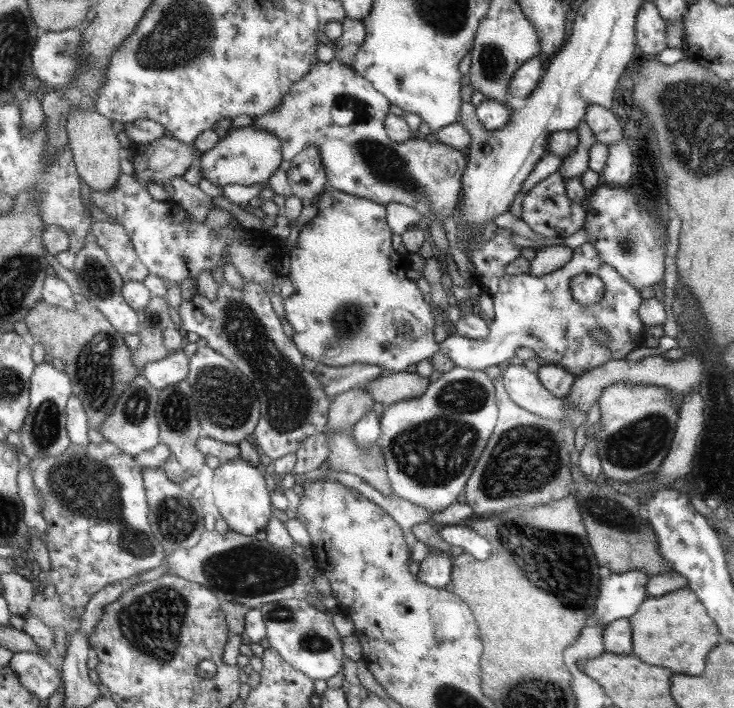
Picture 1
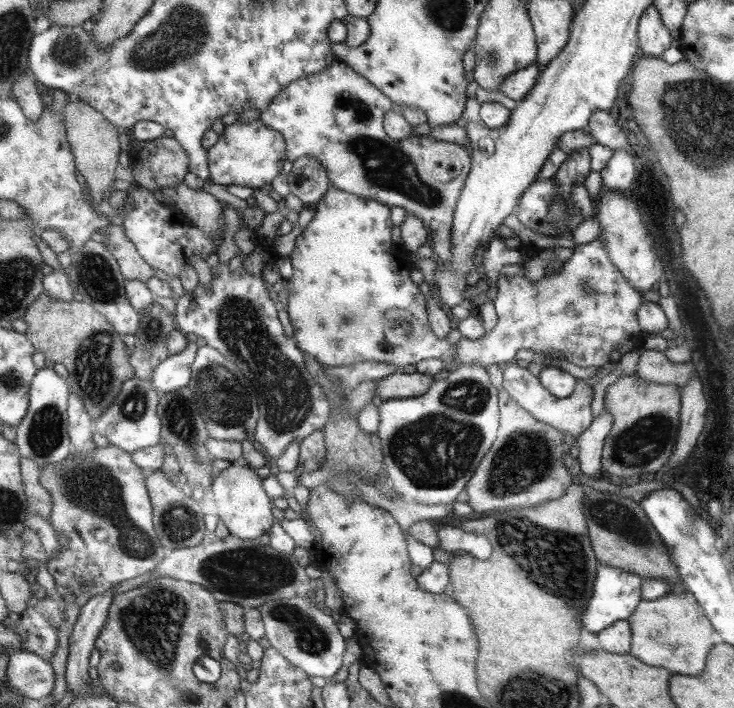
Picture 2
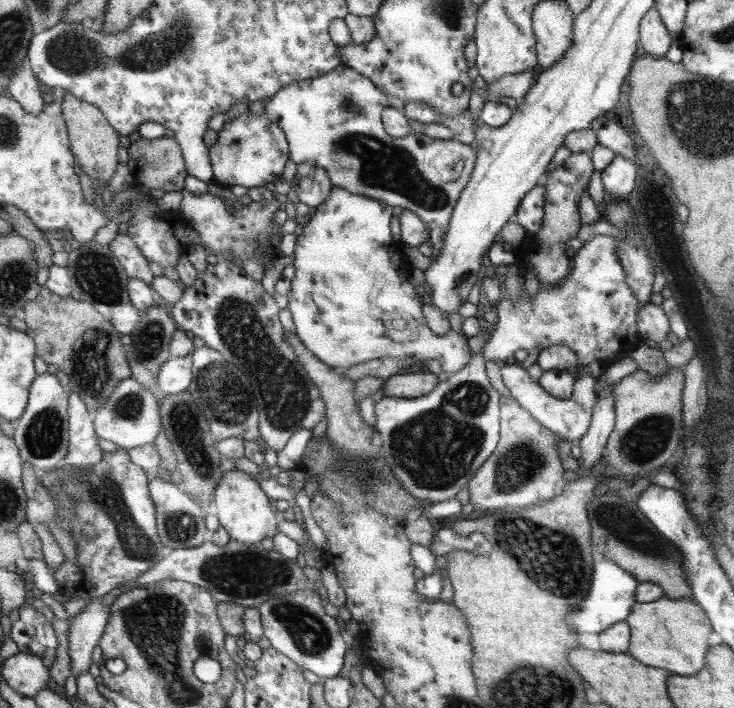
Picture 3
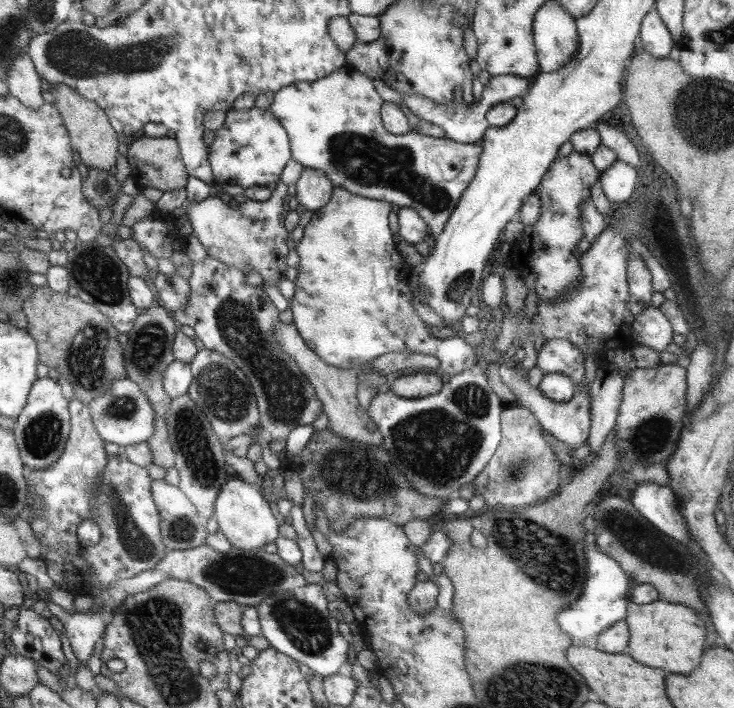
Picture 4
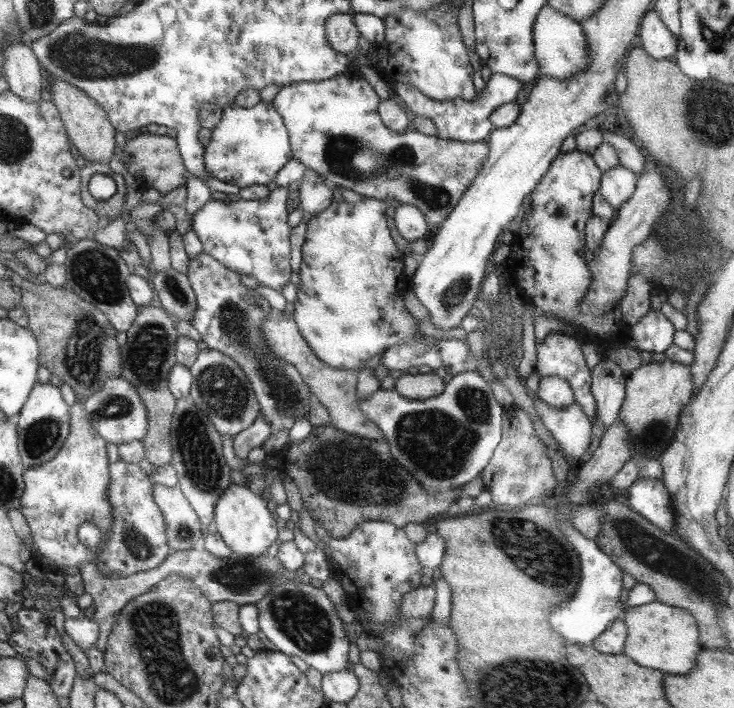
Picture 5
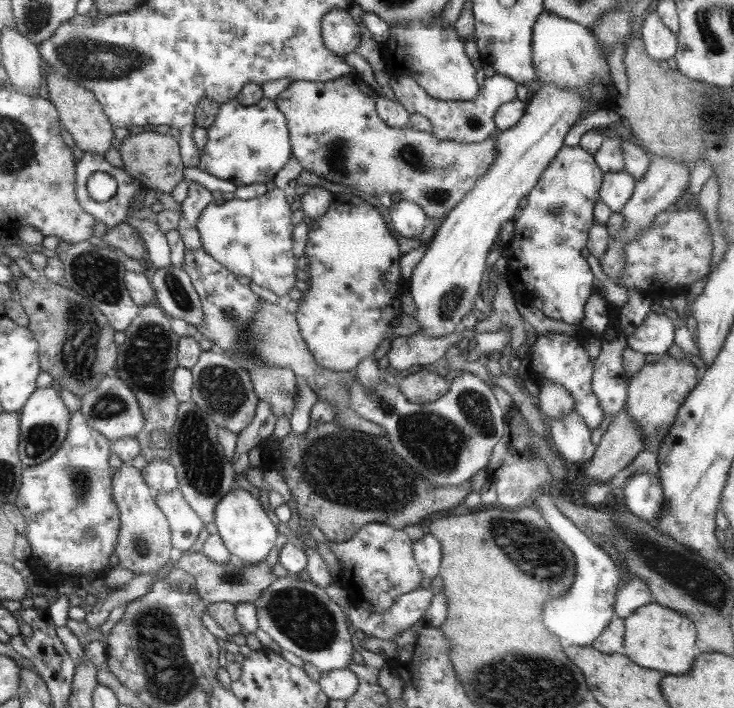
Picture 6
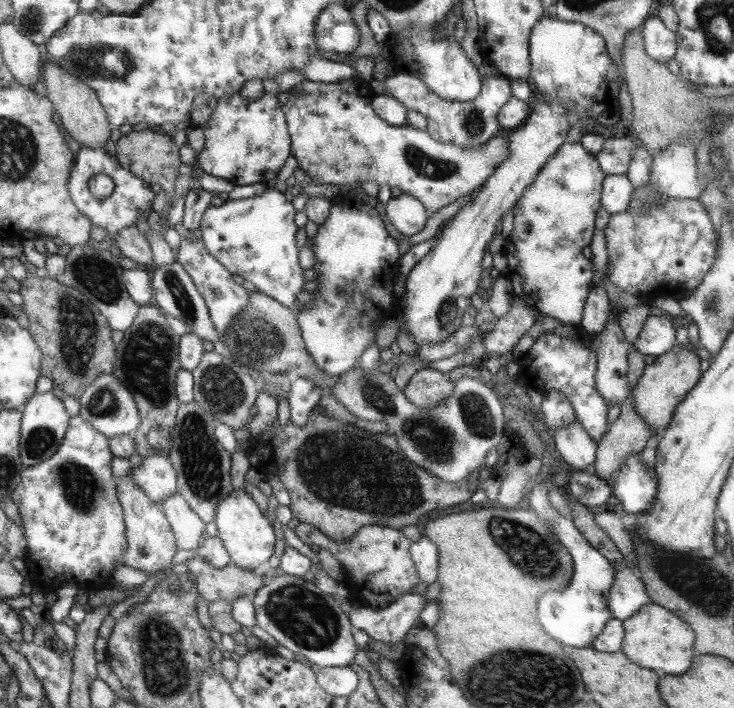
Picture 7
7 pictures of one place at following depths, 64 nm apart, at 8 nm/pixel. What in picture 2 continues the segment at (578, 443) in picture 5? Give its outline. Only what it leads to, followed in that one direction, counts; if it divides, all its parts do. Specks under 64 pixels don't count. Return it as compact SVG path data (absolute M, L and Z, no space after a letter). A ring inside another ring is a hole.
M512 362L508 364L508 367L503 372L503 387L514 400L517 400L517 403L522 408L530 412L538 421L545 422L559 431L580 436L593 421L590 404L594 391L587 386L587 382L584 379L577 379L575 389L570 396L556 398L542 386L538 377L532 375L527 368L520 367L516 362Z

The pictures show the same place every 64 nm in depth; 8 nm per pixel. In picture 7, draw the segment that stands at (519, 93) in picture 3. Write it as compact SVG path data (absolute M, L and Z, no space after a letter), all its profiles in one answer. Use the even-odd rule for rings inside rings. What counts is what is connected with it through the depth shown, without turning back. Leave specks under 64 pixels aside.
M398 73L386 78L386 81L369 82L375 95L390 94L400 101L407 111L416 111L427 119L426 131L431 137L443 143L454 143L461 147L480 147L488 143L500 130L501 122L498 118L501 109L513 98L510 81L506 77L486 76L485 87L477 99L466 102L450 101L437 96L429 89L422 78L406 73Z

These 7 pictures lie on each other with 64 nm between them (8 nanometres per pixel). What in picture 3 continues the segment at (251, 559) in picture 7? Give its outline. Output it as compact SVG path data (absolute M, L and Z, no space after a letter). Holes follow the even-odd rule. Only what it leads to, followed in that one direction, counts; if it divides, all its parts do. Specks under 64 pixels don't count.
M239 469L226 471L218 481L214 491L216 506L220 508L218 518L222 528L226 529L232 540L252 546L261 543L265 538L274 538L276 533L276 516L270 508L270 500L258 486L258 482L252 475Z

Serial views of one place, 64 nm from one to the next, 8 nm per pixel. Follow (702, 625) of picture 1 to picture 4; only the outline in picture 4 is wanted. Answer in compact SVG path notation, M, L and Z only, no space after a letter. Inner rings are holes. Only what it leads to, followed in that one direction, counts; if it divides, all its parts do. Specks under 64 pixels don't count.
M662 600L641 605L631 602L628 608L625 621L629 626L629 643L626 653L633 660L672 674L690 674L700 666L708 632L705 620L695 608Z

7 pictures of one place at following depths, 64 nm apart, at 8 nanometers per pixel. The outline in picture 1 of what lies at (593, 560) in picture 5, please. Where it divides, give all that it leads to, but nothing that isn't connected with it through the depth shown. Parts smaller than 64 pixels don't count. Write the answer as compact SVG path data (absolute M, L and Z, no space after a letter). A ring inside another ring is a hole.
M641 570L628 572L604 572L601 596L592 612L592 625L602 623L608 626L618 619L629 619L634 616L640 605L647 600L646 586L649 576Z

